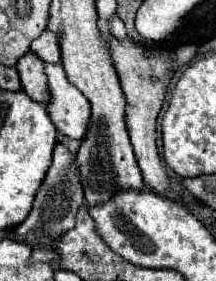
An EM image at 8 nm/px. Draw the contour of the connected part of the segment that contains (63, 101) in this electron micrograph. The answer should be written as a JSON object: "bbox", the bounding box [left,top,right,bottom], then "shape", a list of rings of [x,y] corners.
{"bbox":[45,63,91,141],"shape":[[[47,63],[45,75],[49,85],[47,113],[53,125],[59,129],[59,133],[81,141],[87,133],[87,123],[91,117],[89,101],[75,85],[67,81],[61,63]]]}

